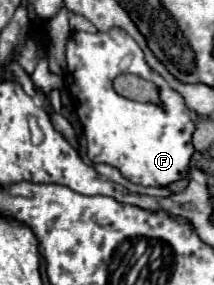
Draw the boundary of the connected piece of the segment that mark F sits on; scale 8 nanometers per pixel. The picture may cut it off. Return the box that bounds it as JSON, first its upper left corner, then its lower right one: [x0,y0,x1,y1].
[66,27,196,187]

